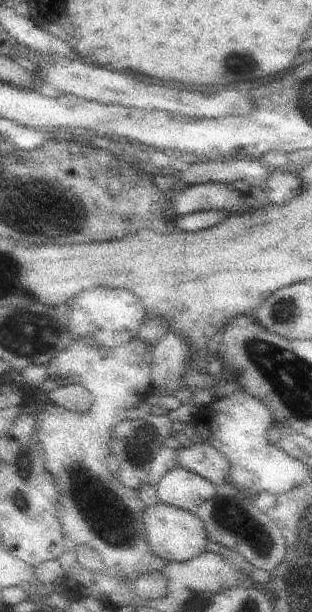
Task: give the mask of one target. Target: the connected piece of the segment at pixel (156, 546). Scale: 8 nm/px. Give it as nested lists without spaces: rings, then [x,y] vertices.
[[[162,503],[146,508],[143,522],[146,530],[146,537],[151,550],[163,560],[173,562],[187,562],[198,557],[209,542],[206,528],[203,521],[191,512]]]

